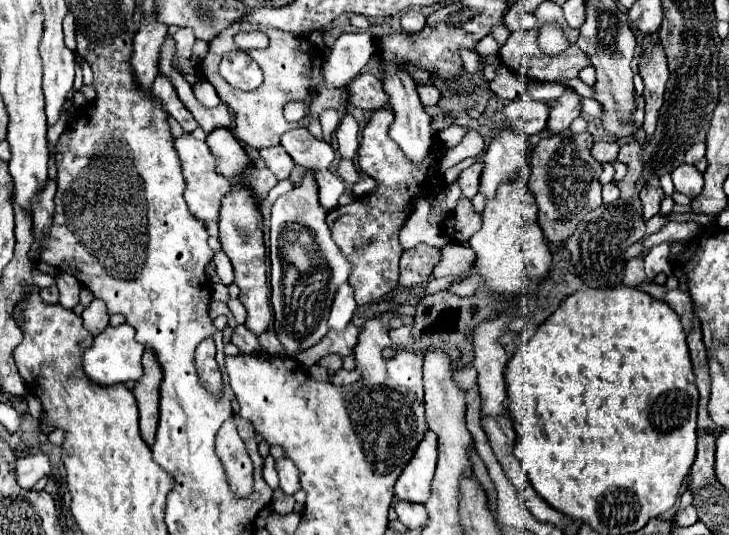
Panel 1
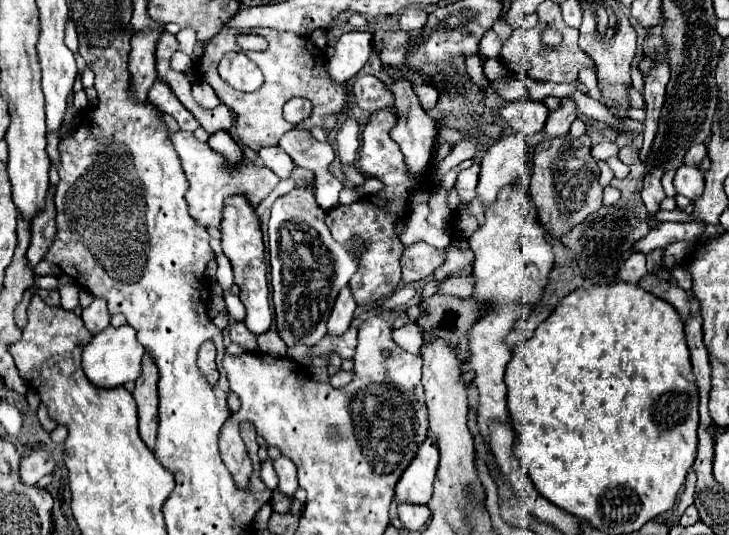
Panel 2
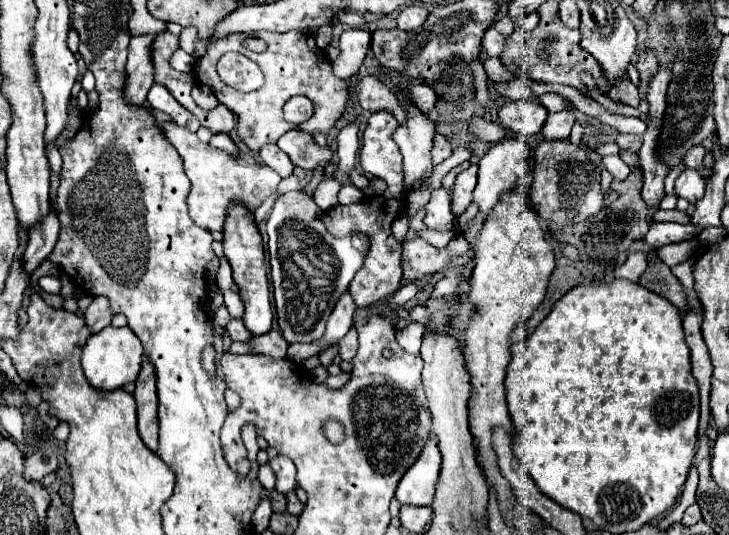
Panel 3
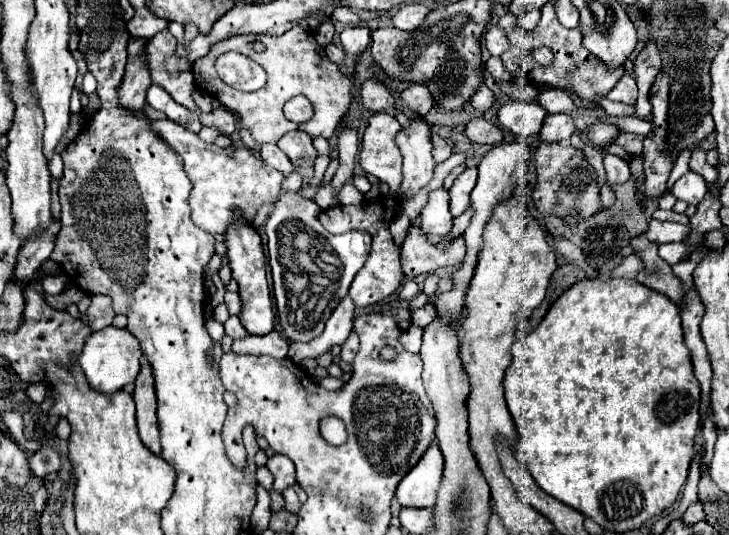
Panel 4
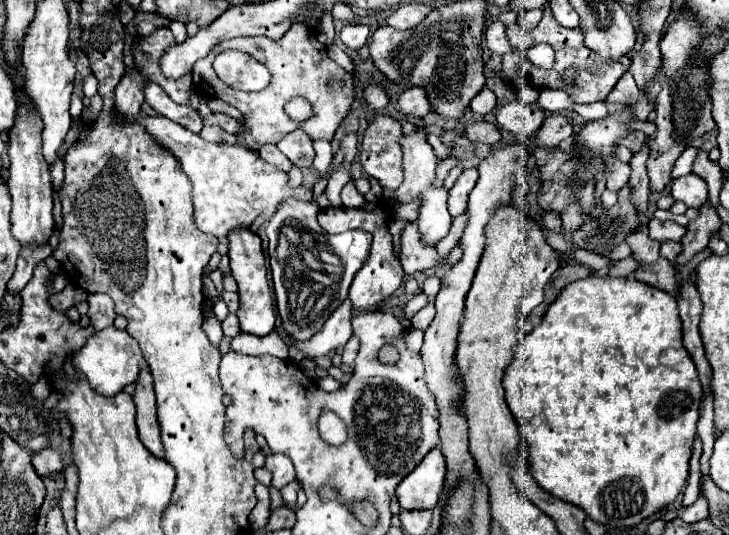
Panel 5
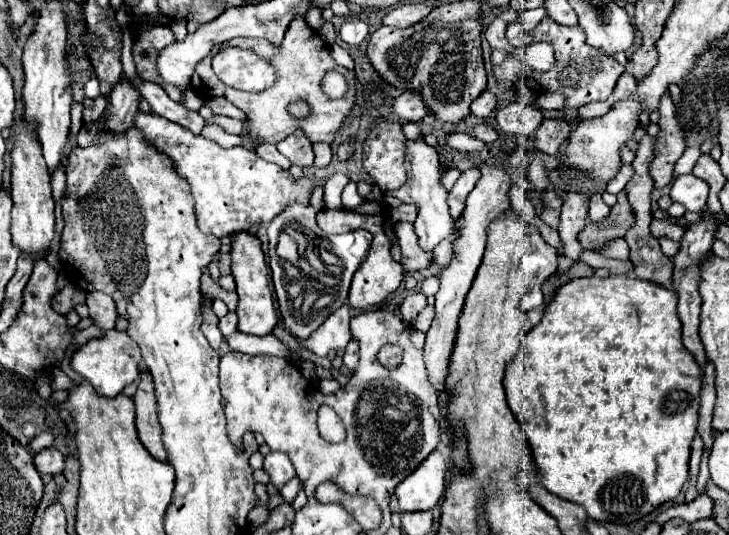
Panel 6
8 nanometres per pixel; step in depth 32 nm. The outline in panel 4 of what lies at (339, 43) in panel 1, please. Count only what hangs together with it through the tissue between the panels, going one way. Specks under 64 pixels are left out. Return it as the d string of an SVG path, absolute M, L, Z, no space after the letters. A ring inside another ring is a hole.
M348 26L348 28L342 30L340 40L342 40L344 52L346 52L346 64L340 66L340 70L344 74L352 74L356 60L360 58L362 50L368 46L370 30L366 26Z

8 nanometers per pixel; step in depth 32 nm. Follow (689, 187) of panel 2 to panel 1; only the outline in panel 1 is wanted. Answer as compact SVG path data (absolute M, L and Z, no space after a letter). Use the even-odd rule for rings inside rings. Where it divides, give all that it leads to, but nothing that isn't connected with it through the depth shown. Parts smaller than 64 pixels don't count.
M680 164L672 172L672 180L674 180L676 192L686 194L690 198L696 198L702 192L702 188L704 188L704 178L698 172L698 168L692 166L692 164Z

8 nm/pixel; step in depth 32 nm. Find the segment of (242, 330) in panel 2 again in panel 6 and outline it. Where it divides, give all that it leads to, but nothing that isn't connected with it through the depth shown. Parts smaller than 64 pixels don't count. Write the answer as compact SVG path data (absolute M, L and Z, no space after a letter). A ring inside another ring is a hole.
M228 312L224 318L220 318L220 324L218 326L220 326L220 330L222 330L224 336L236 332L236 314L234 312Z

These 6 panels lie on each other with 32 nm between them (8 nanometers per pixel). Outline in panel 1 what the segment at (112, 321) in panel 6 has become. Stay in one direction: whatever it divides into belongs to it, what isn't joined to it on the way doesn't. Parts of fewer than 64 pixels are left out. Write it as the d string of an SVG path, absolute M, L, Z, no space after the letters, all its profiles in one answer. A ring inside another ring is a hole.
M92 300L92 304L88 308L84 308L82 312L82 320L84 320L84 328L96 336L100 334L106 326L108 326L108 312L106 312L106 304L102 300Z

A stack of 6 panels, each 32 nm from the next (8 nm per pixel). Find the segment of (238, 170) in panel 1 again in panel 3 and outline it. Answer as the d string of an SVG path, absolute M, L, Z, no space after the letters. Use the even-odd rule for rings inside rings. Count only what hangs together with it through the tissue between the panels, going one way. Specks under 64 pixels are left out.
M214 134L212 140L210 140L210 144L216 146L216 148L220 148L220 150L224 150L224 152L230 152L230 154L238 152L238 148L234 146L234 142L230 140L228 134Z

